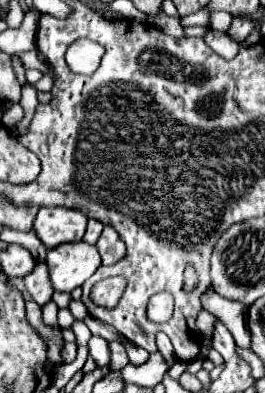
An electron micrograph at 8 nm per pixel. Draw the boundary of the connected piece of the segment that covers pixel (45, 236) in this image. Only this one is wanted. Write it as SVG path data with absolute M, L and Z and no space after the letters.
M39 208L33 230L47 248L65 242L79 242L85 234L87 216L71 208Z

